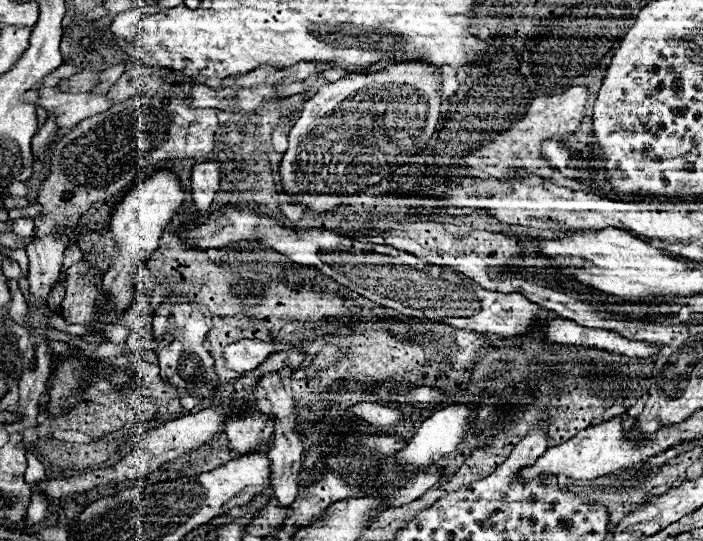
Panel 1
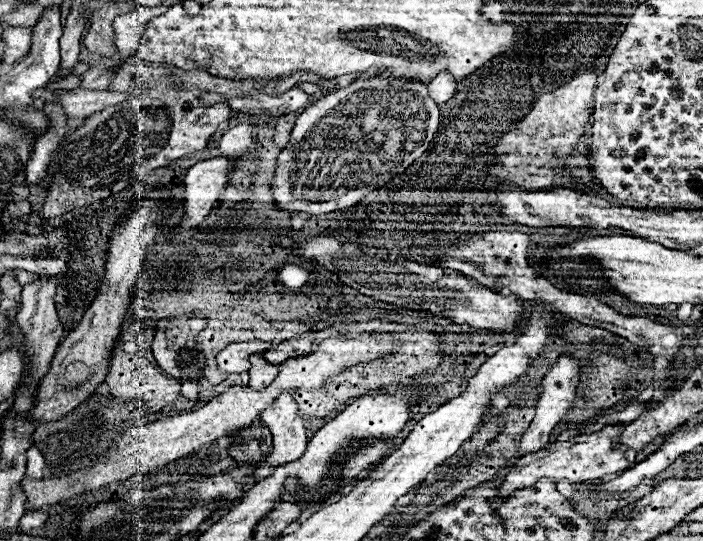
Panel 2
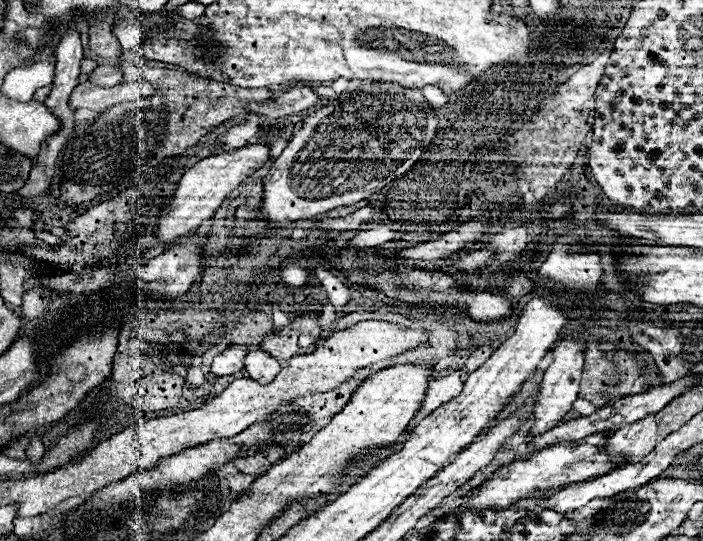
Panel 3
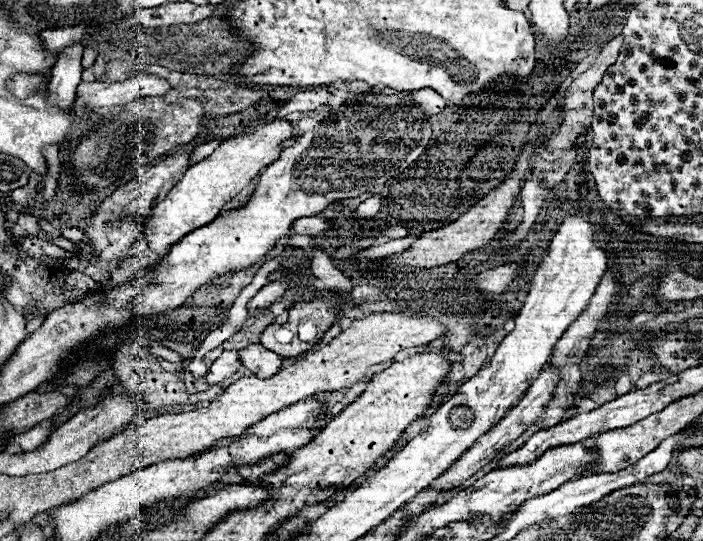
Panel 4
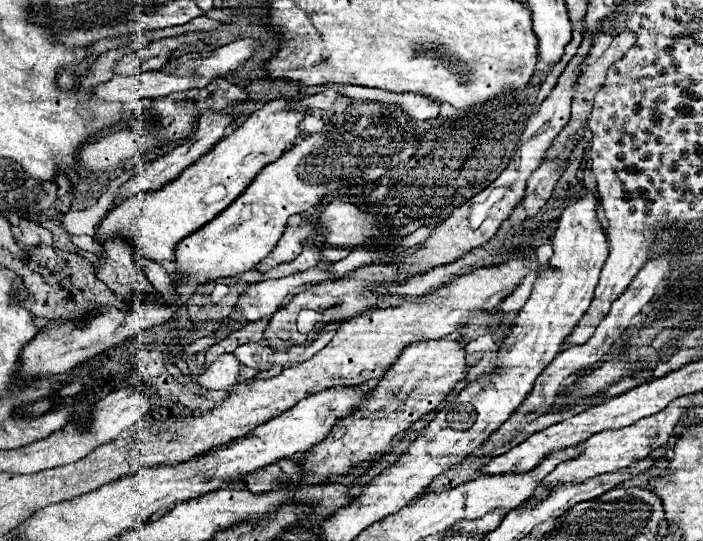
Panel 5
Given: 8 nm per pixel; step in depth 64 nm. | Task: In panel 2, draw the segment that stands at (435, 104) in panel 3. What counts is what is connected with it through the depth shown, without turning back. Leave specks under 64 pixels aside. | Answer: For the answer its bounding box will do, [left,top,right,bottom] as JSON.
[428,74,456,104]

